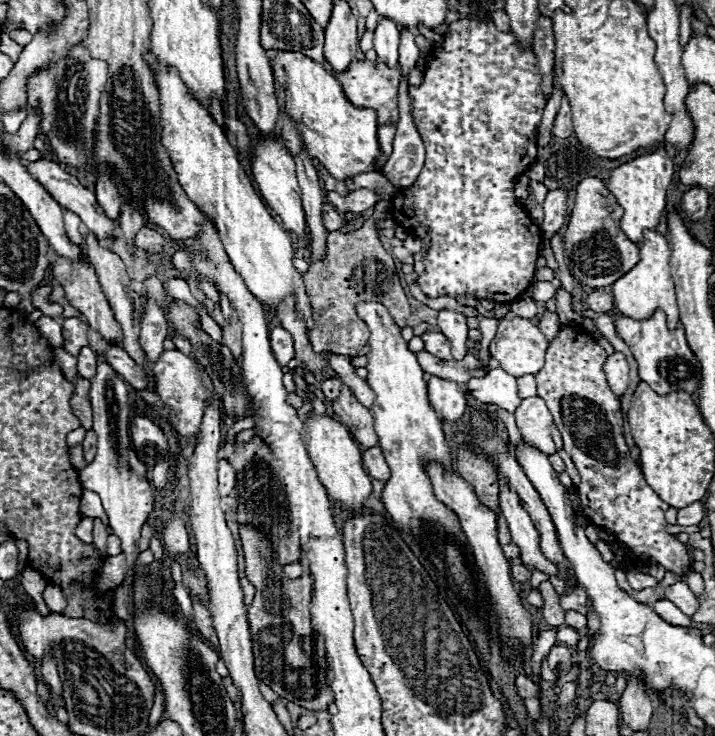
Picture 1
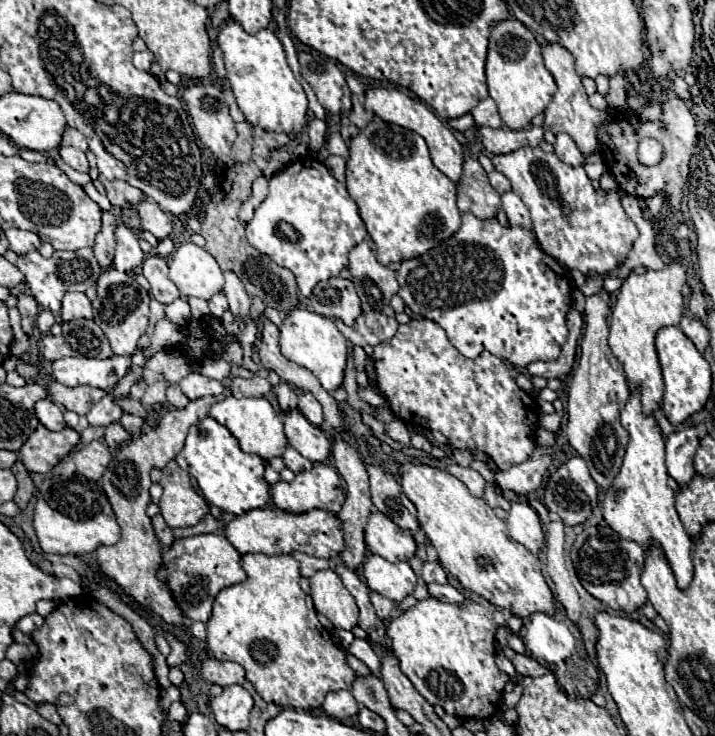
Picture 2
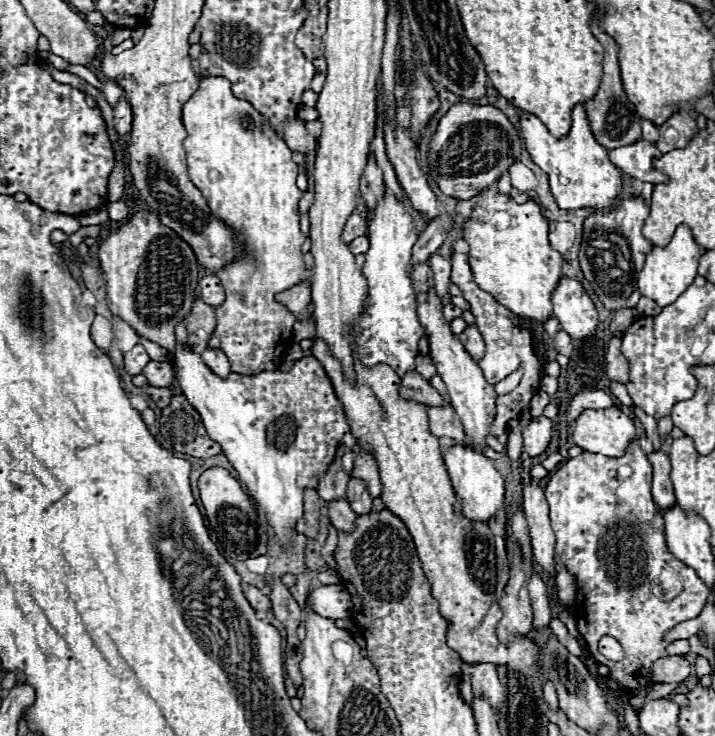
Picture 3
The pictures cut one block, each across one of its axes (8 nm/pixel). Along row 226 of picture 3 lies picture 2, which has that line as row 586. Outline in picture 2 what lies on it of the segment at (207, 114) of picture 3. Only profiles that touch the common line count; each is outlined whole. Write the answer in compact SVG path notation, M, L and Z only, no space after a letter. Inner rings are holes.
M244 554L242 568L248 572L248 580L224 588L216 600L212 616L206 624L206 644L216 660L238 662L246 670L246 680L252 682L254 690L266 700L282 708L320 708L324 696L332 690L350 688L356 678L354 670L346 662L346 652L330 640L318 620L312 620L306 594L300 590L300 566L290 554L266 556L266 554Z

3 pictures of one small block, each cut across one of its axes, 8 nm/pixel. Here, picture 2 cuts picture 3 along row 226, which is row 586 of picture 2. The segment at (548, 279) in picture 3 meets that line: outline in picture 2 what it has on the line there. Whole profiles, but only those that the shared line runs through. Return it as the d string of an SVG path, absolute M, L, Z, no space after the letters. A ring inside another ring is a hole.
M402 464L400 476L402 476L400 484L402 484L406 496L412 500L412 504L418 510L420 528L424 530L424 534L428 536L432 546L436 548L440 564L444 566L446 572L450 572L454 578L458 578L466 590L480 594L482 598L486 598L490 604L494 604L498 608L510 610L522 622L528 620L528 616L534 612L544 612L550 616L554 614L554 596L552 596L552 590L548 588L548 584L542 576L538 558L532 552L528 552L522 544L512 540L506 522L500 520L482 498L472 496L468 492L468 488L464 486L464 482L454 478L452 474L442 472L438 468L432 468L432 466Z

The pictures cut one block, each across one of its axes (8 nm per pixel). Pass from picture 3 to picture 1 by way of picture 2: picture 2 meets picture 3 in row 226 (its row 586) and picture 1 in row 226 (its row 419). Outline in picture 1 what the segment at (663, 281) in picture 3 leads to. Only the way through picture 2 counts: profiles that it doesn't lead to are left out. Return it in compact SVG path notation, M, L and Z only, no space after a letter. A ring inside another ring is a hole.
M658 146L654 152L636 156L634 160L630 160L610 172L606 188L616 198L616 202L624 208L620 226L622 226L622 232L628 236L628 240L640 242L642 232L646 228L658 226L658 220L666 206L666 188L672 180L672 172L674 172L674 164L662 146Z

